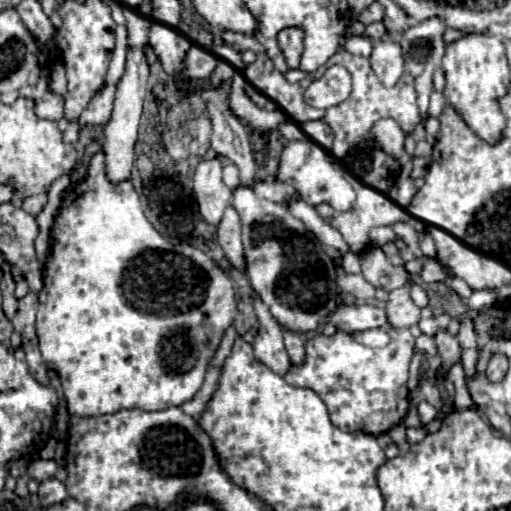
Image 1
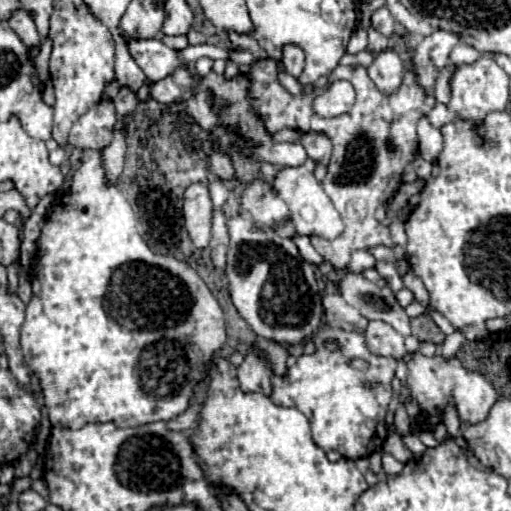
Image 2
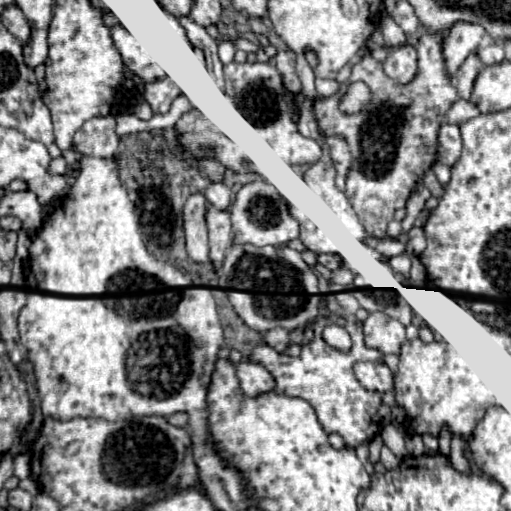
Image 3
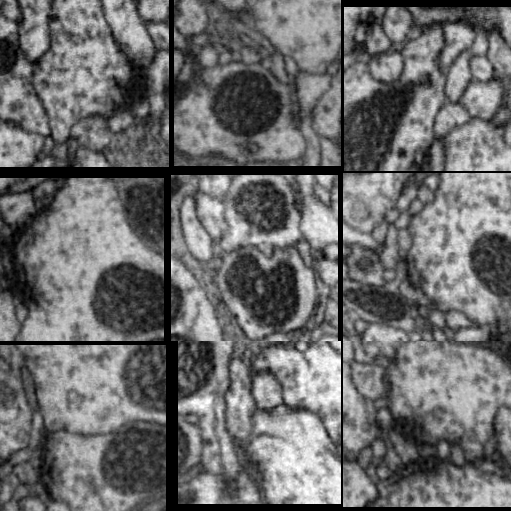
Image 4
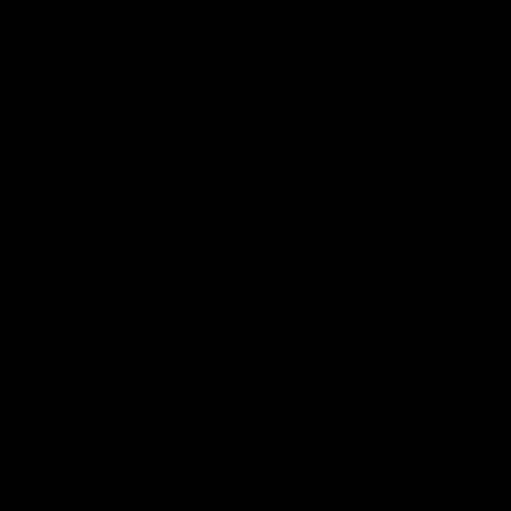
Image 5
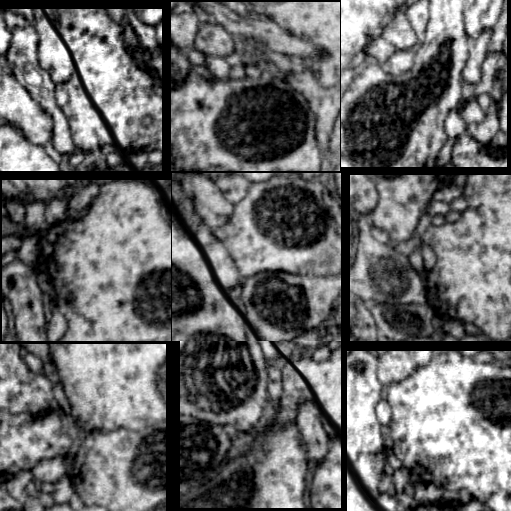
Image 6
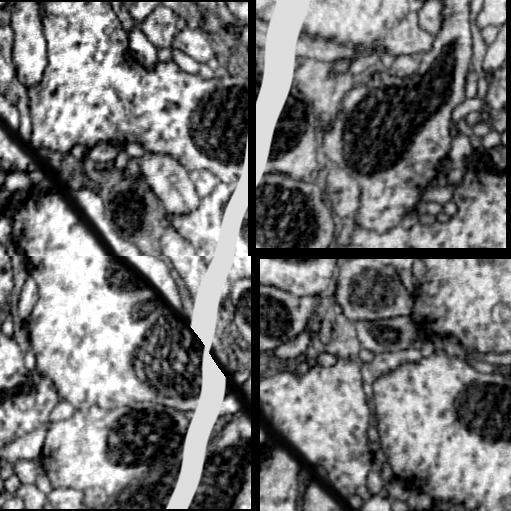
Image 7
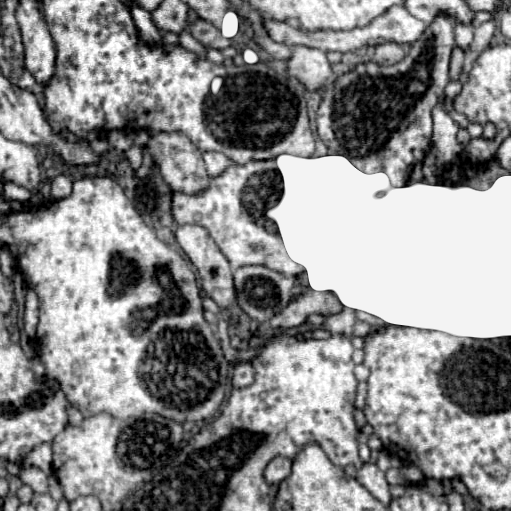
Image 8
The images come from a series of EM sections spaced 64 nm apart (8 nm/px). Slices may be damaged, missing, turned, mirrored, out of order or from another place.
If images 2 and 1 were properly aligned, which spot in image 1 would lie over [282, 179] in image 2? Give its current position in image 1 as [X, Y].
[294, 152]

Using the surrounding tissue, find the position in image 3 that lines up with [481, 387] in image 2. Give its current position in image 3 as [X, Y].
[474, 384]

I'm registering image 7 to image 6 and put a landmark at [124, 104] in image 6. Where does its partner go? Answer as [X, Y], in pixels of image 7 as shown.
[108, 94]

